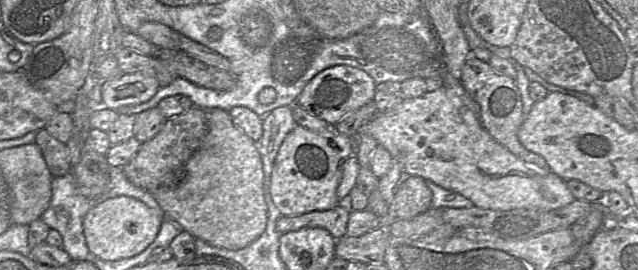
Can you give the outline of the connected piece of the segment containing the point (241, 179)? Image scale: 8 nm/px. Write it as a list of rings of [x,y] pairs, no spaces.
[[[215,108],[206,110],[207,132],[199,149],[188,159],[174,186],[151,191],[167,218],[196,239],[228,250],[240,250],[258,239],[266,229],[268,215],[264,199],[264,173],[256,143],[236,127],[229,113]]]

